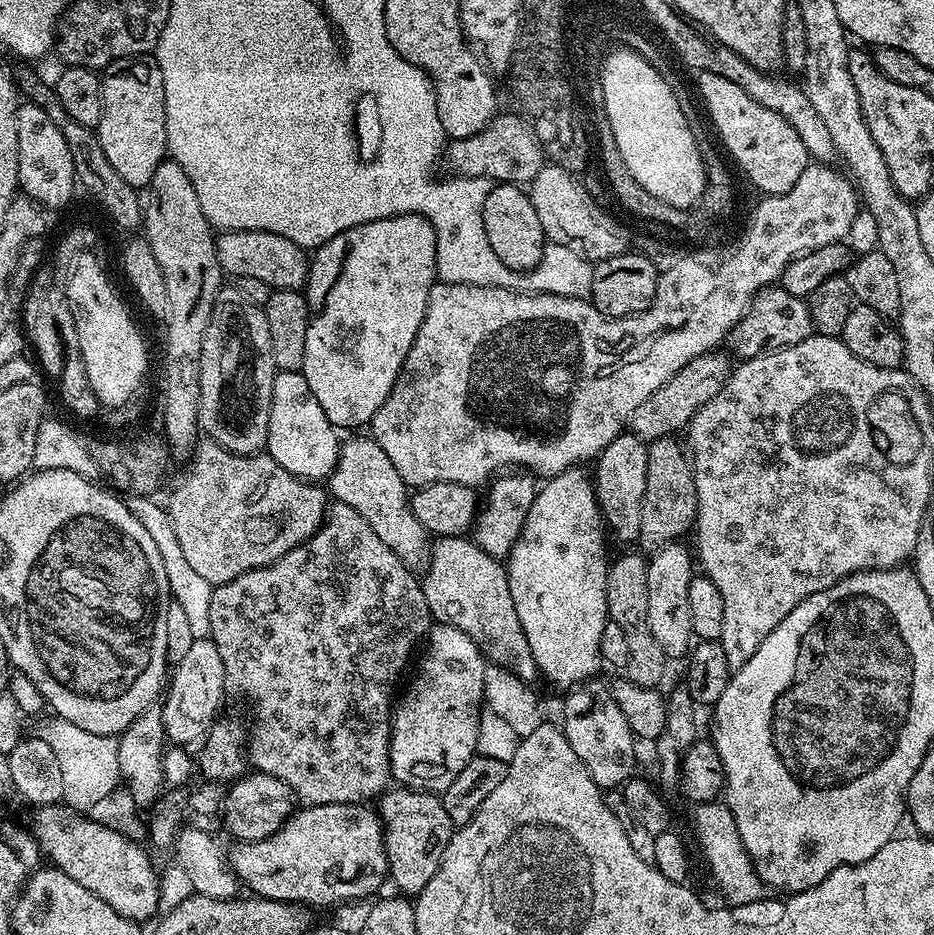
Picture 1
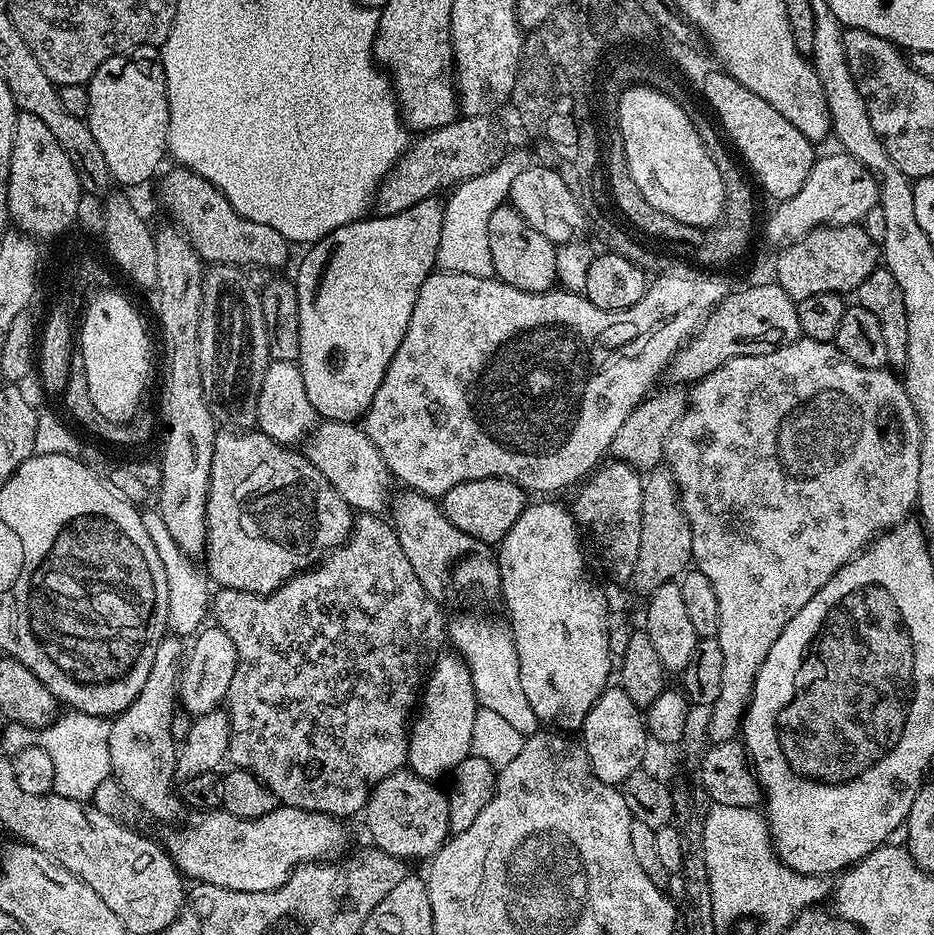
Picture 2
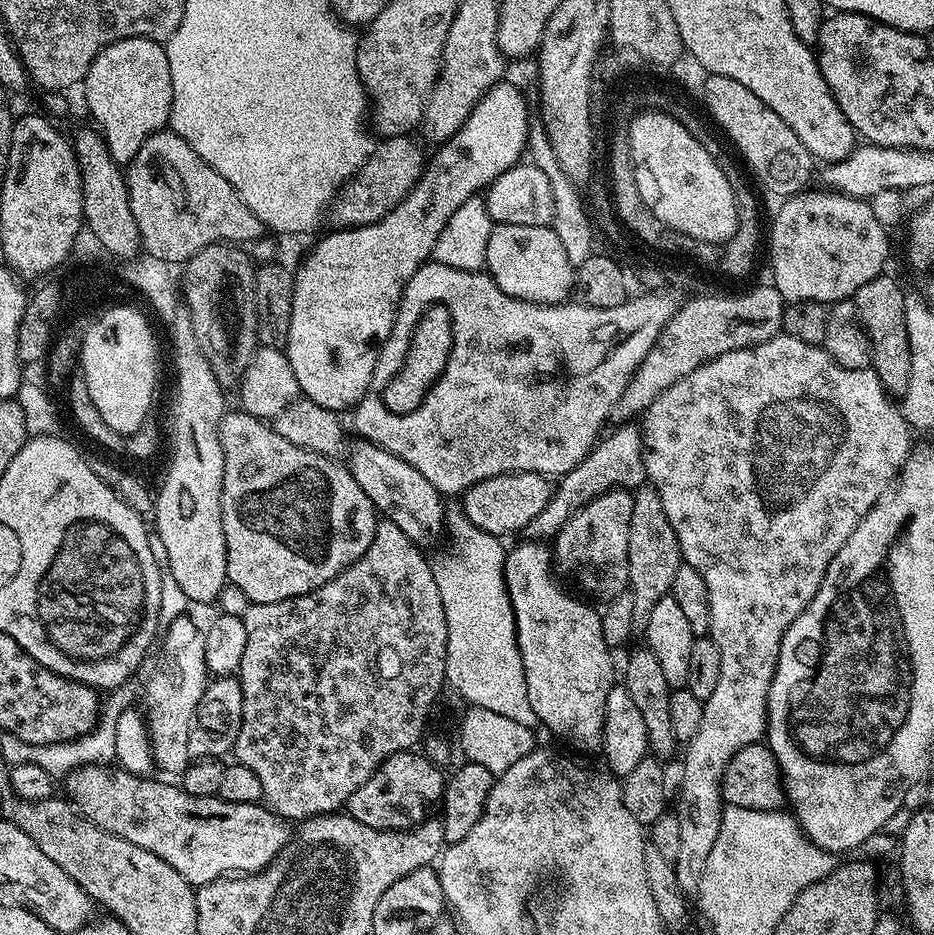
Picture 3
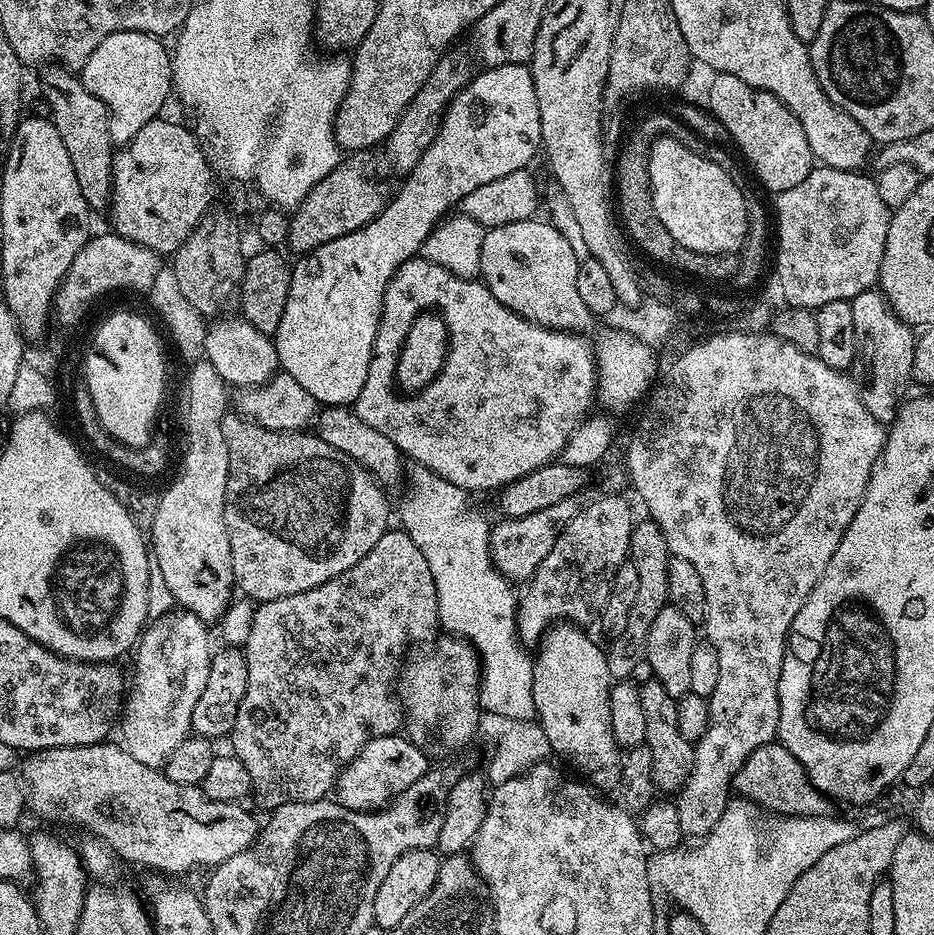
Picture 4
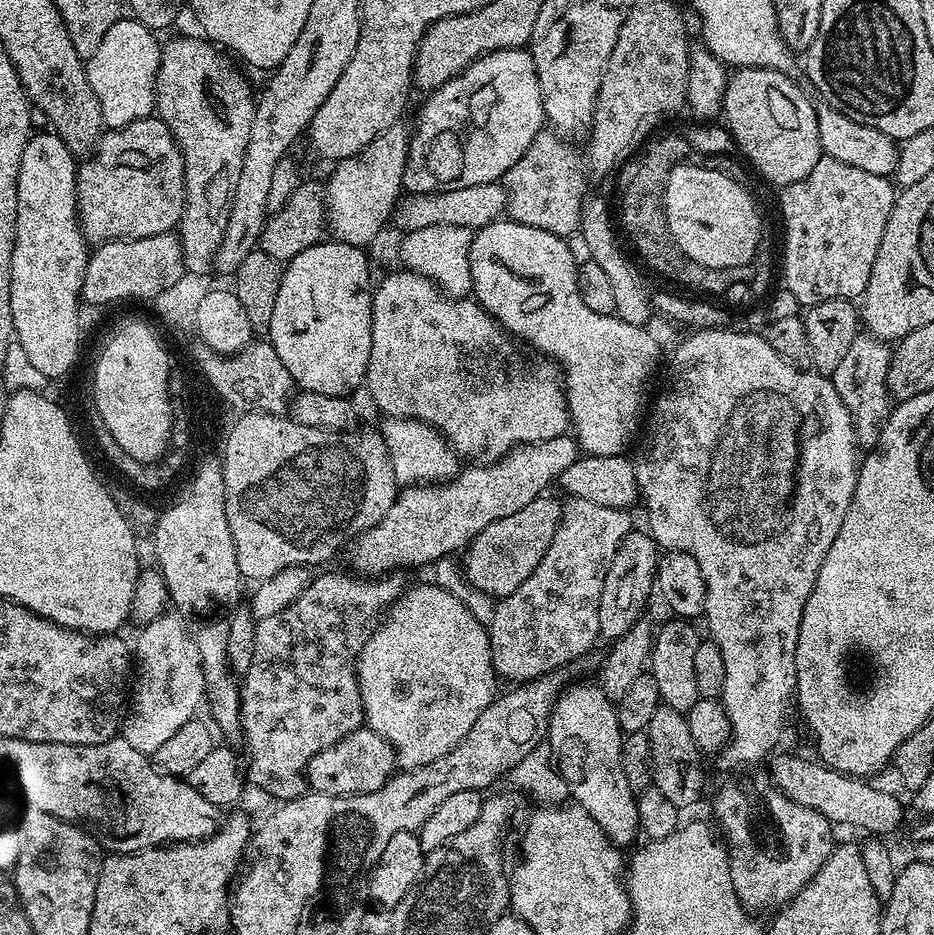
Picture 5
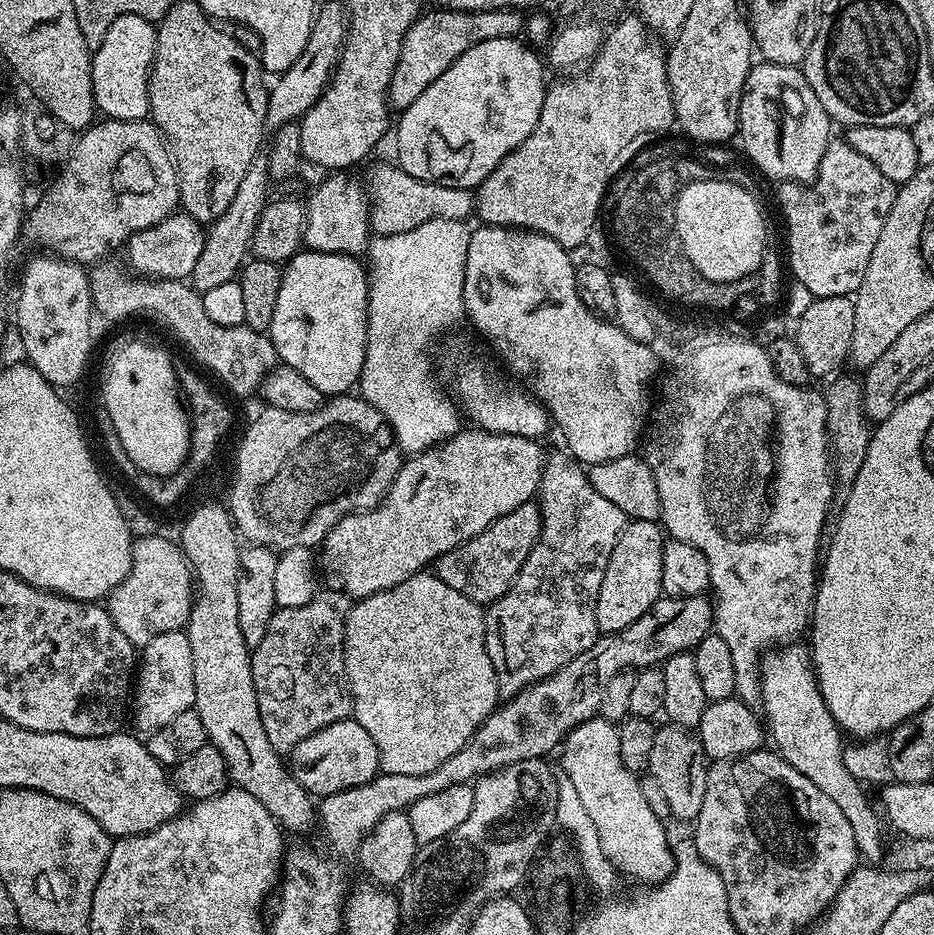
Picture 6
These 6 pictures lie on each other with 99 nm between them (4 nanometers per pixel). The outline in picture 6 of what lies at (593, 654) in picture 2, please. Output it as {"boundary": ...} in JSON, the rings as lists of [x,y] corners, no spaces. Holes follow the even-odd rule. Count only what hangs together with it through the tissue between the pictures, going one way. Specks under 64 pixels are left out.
{"boundary":[[[593,718],[582,722],[577,728],[570,730],[564,738],[562,745],[562,753],[564,757],[561,758],[560,764],[563,775],[570,778],[570,782],[574,782],[574,790],[578,790],[578,798],[582,798],[582,806],[586,806],[586,814],[590,814],[590,826],[598,834],[598,842],[602,842],[602,854],[606,854],[606,858],[616,867],[617,873],[621,877],[633,876],[634,879],[640,880],[641,885],[651,886],[659,884],[664,880],[669,873],[672,872],[672,865],[674,863],[674,848],[670,843],[668,845],[668,832],[663,828],[661,817],[654,814],[654,810],[650,810],[650,806],[646,806],[646,798],[642,795],[642,786],[638,779],[637,773],[630,771],[628,767],[622,762],[622,750],[620,749],[620,730],[613,721],[605,720],[603,718]]]}

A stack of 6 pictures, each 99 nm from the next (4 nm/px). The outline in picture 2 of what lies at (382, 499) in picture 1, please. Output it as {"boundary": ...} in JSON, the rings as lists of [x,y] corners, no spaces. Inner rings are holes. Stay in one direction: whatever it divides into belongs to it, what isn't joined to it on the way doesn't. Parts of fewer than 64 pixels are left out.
{"boundary":[[[324,420],[317,423],[307,435],[302,444],[302,451],[322,474],[342,494],[342,498],[357,513],[370,512],[380,514],[389,507],[390,492],[388,487],[394,484],[393,477],[388,471],[382,454],[370,442],[370,438],[364,433],[363,427],[356,422],[345,422],[343,420]]]}

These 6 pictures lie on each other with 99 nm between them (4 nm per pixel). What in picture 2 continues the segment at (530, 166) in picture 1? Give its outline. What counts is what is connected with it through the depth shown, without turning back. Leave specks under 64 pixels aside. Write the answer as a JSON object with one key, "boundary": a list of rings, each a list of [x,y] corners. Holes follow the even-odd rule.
{"boundary":[[[464,116],[457,118],[441,128],[435,128],[433,132],[425,132],[419,137],[420,140],[404,149],[396,165],[380,182],[380,188],[374,197],[374,212],[378,216],[393,216],[410,206],[414,206],[423,200],[431,200],[445,188],[451,189],[457,184],[464,184],[470,178],[478,178],[482,174],[491,172],[500,163],[505,155],[506,149],[500,145],[500,136],[496,133],[496,128],[492,125],[492,116]]]}

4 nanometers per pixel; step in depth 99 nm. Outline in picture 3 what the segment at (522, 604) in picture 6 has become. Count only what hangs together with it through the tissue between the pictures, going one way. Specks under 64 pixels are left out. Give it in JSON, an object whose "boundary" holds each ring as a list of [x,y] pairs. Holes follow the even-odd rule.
{"boundary":[[[613,488],[572,513],[554,537],[554,564],[593,601],[607,602],[628,588],[628,547],[630,546],[631,491]]]}

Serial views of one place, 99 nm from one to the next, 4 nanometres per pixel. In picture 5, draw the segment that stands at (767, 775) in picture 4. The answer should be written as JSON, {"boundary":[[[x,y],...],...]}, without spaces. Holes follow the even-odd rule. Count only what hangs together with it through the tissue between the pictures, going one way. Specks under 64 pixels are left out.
{"boundary":[[[780,756],[771,757],[772,776],[771,783],[779,788],[786,798],[806,806],[810,810],[818,810],[833,825],[849,824],[852,828],[861,828],[868,834],[880,834],[876,832],[892,832],[904,820],[904,808],[900,796],[882,794],[882,790],[874,790],[870,782],[855,776],[843,776],[823,762],[815,759],[807,760],[804,756]]]}

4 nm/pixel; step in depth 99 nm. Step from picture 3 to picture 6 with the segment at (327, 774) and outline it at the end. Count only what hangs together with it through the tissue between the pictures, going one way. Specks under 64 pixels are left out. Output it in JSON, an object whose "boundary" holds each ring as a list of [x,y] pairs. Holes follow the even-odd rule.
{"boundary":[[[320,590],[313,600],[306,602],[305,605],[297,608],[280,608],[273,612],[266,630],[266,638],[262,638],[262,642],[258,642],[258,646],[251,649],[252,681],[258,698],[258,714],[262,714],[262,727],[266,730],[266,738],[270,738],[270,746],[274,746],[276,752],[290,754],[294,750],[294,746],[298,746],[298,742],[302,742],[302,738],[310,738],[310,734],[352,716],[352,693],[348,690],[348,682],[344,674],[344,631],[346,630],[346,618],[352,605],[353,601],[349,597],[343,596],[341,592]]]}

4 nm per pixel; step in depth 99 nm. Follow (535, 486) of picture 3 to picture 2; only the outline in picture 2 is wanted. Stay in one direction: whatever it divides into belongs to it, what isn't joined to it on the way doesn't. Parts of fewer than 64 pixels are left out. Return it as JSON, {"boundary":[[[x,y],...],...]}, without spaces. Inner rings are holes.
{"boundary":[[[478,478],[470,482],[458,482],[458,486],[450,486],[442,497],[444,516],[454,524],[458,530],[478,538],[482,542],[493,546],[500,541],[518,522],[526,507],[525,489],[519,488],[512,480],[498,478]]]}

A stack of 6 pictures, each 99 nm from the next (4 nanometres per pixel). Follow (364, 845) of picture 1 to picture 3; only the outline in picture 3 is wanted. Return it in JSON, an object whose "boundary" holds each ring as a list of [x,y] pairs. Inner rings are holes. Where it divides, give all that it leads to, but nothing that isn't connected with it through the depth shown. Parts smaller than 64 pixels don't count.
{"boundary":[[[90,764],[72,770],[63,777],[62,784],[68,791],[67,799],[81,816],[118,838],[126,838],[126,842],[134,842],[134,846],[142,846],[142,850],[150,850],[150,854],[158,854],[162,862],[174,866],[193,886],[209,884],[229,874],[263,872],[290,839],[289,825],[263,803],[235,804],[221,800],[219,795],[195,796],[186,794],[175,783],[163,784],[152,779],[135,776],[119,766]]]}

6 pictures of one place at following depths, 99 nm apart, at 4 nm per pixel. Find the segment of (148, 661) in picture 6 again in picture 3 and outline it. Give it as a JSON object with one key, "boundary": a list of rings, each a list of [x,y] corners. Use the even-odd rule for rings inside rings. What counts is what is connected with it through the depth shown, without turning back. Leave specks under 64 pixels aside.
{"boundary":[[[189,615],[174,620],[163,633],[162,654],[158,662],[158,674],[145,681],[143,701],[151,738],[152,758],[155,767],[174,776],[183,775],[192,761],[189,754],[189,731],[196,717],[198,702],[210,673],[205,662],[205,631]]]}

